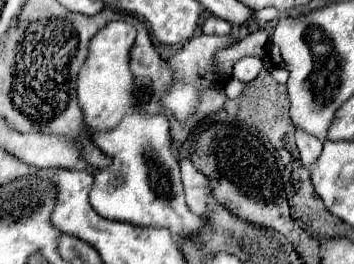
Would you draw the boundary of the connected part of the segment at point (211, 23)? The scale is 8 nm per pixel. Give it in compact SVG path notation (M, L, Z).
M209 17L205 19L205 23L201 25L205 35L229 35L231 33L231 25L227 21L221 21L219 17Z

